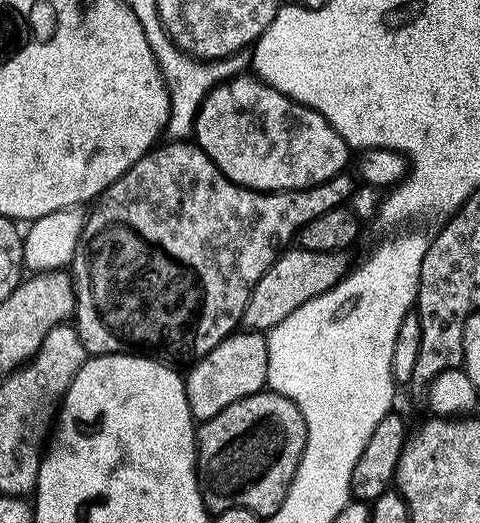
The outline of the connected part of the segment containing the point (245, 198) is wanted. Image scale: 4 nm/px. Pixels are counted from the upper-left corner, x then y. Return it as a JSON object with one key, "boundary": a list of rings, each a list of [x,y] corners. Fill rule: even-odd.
{"boundary":[[[166,141],[155,146],[132,169],[128,169],[108,189],[104,189],[97,199],[93,200],[86,216],[86,224],[80,233],[80,241],[74,250],[74,262],[72,264],[72,278],[76,292],[73,318],[76,320],[78,336],[84,341],[84,349],[87,356],[117,355],[119,353],[138,352],[147,357],[153,357],[159,361],[165,361],[170,365],[193,365],[205,357],[209,351],[216,349],[220,341],[234,334],[239,326],[244,309],[248,305],[248,297],[252,293],[255,283],[264,277],[264,273],[282,254],[286,243],[297,236],[298,230],[312,217],[320,217],[320,213],[328,213],[328,209],[341,207],[344,203],[344,195],[341,191],[347,190],[345,178],[335,177],[328,182],[305,191],[253,191],[251,187],[242,187],[234,183],[200,149],[193,141]],[[194,315],[210,315],[206,323],[194,319]]]}

